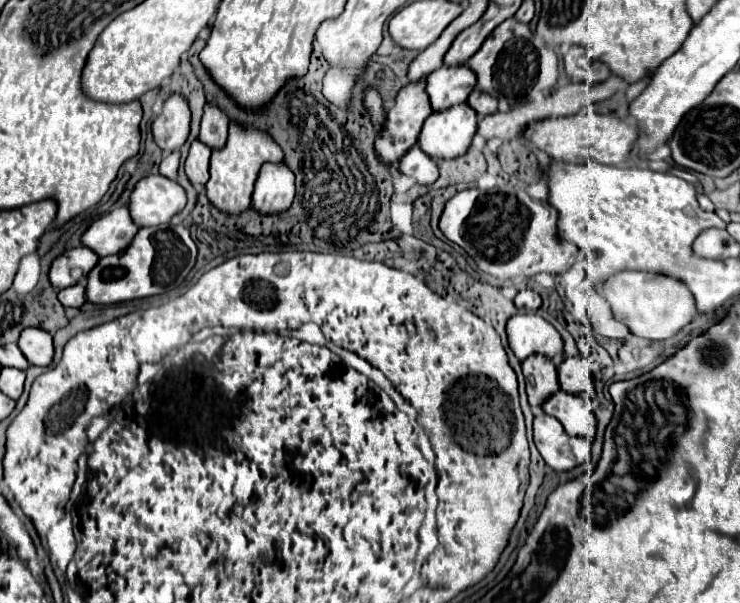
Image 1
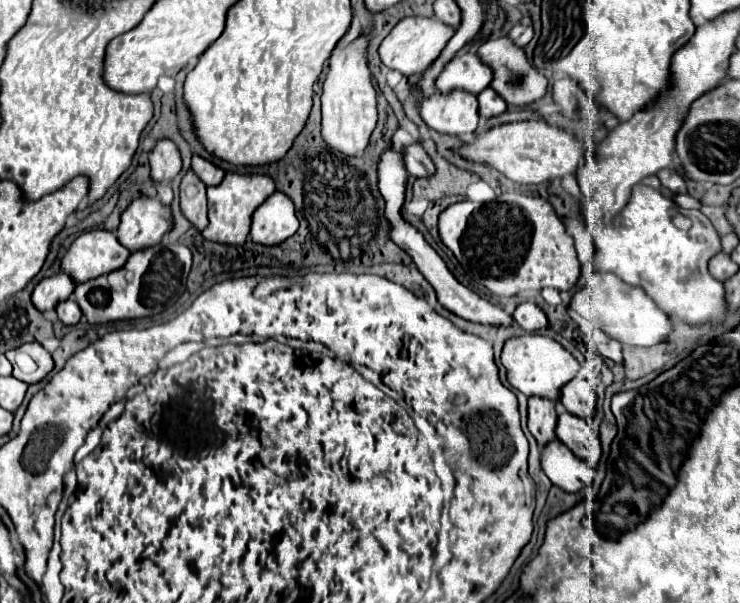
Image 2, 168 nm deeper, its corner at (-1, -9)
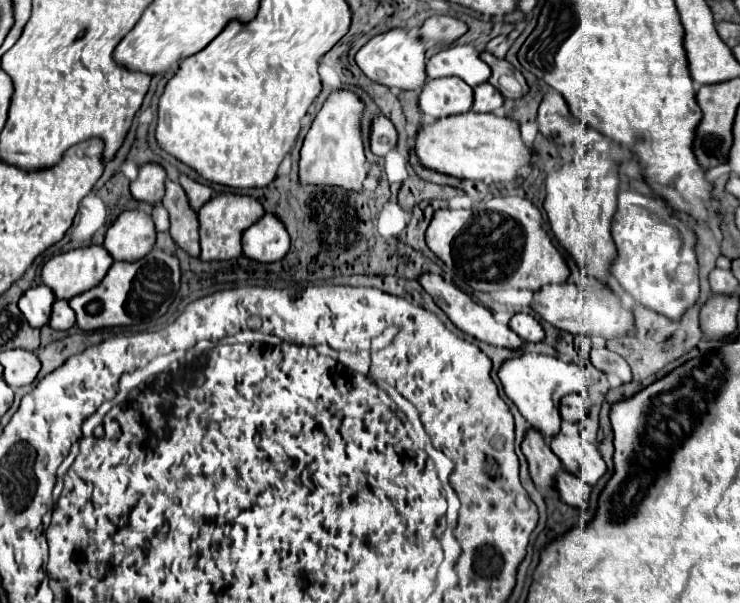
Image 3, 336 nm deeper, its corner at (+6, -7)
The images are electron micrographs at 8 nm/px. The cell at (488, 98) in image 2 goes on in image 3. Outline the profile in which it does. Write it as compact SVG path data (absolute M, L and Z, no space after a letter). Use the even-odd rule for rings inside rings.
M489 82L479 84L473 88L475 90L475 102L473 102L473 112L495 112L503 106L503 96L501 92L491 86Z

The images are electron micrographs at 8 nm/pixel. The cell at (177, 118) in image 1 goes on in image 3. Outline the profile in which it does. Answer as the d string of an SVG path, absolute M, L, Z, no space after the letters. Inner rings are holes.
M145 164L139 168L139 176L131 182L131 196L137 202L155 206L165 194L165 172L159 164Z

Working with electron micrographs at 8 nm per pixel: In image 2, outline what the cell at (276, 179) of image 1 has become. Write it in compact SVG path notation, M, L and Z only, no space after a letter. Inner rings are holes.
M284 192L268 196L252 216L250 236L258 244L280 244L298 230L298 218L294 216L294 204Z

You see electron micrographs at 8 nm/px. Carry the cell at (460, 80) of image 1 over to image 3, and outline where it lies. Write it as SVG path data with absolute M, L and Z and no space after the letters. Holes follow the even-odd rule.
M471 44L465 46L449 46L443 52L435 54L427 62L427 76L429 78L443 78L443 76L459 76L469 86L477 86L489 80L489 66L481 62L479 50Z

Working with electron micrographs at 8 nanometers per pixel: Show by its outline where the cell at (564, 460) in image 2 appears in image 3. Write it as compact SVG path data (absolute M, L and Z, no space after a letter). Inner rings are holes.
M561 472L557 476L557 492L561 496L561 500L569 506L575 506L579 510L587 510L589 508L589 496L591 496L591 488L577 480L577 476L569 474L569 472Z

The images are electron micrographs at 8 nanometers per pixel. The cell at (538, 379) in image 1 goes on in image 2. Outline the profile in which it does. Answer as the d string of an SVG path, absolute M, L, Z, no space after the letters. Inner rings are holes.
M542 396L528 398L528 428L542 448L546 442L554 440L556 428L556 400L544 400Z

